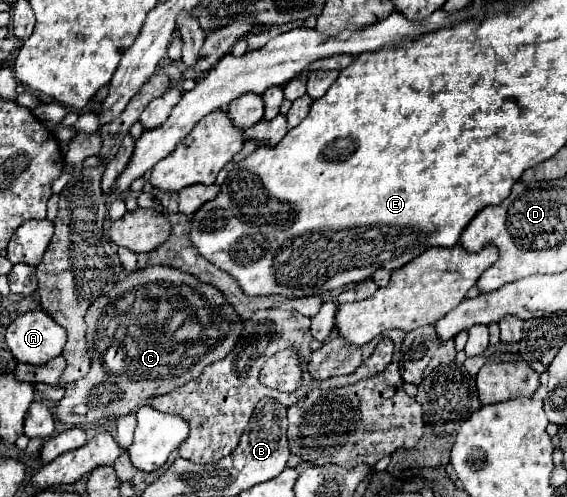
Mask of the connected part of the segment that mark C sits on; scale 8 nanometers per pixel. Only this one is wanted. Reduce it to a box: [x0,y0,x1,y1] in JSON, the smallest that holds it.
[57,265,243,425]

